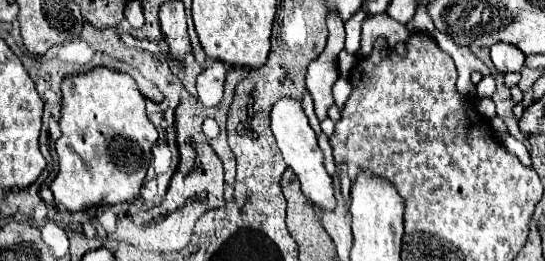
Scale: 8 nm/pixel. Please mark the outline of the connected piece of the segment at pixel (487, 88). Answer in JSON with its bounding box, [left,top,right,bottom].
[477,75,495,97]

